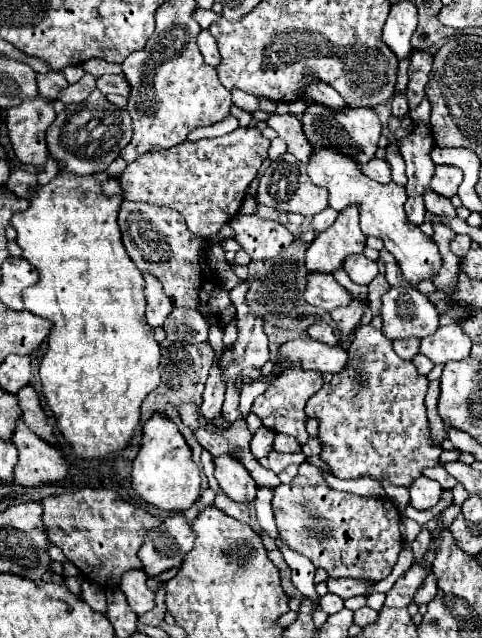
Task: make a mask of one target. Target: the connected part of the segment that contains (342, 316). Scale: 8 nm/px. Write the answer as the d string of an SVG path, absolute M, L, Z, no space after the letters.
M352 298L346 308L334 308L334 310L330 310L332 320L336 322L338 330L342 332L342 342L344 342L346 336L352 332L352 328L360 322L360 318L362 318L362 314L364 314L364 308L366 308L368 304L370 304L368 298L364 298L364 300L362 300L362 298Z

